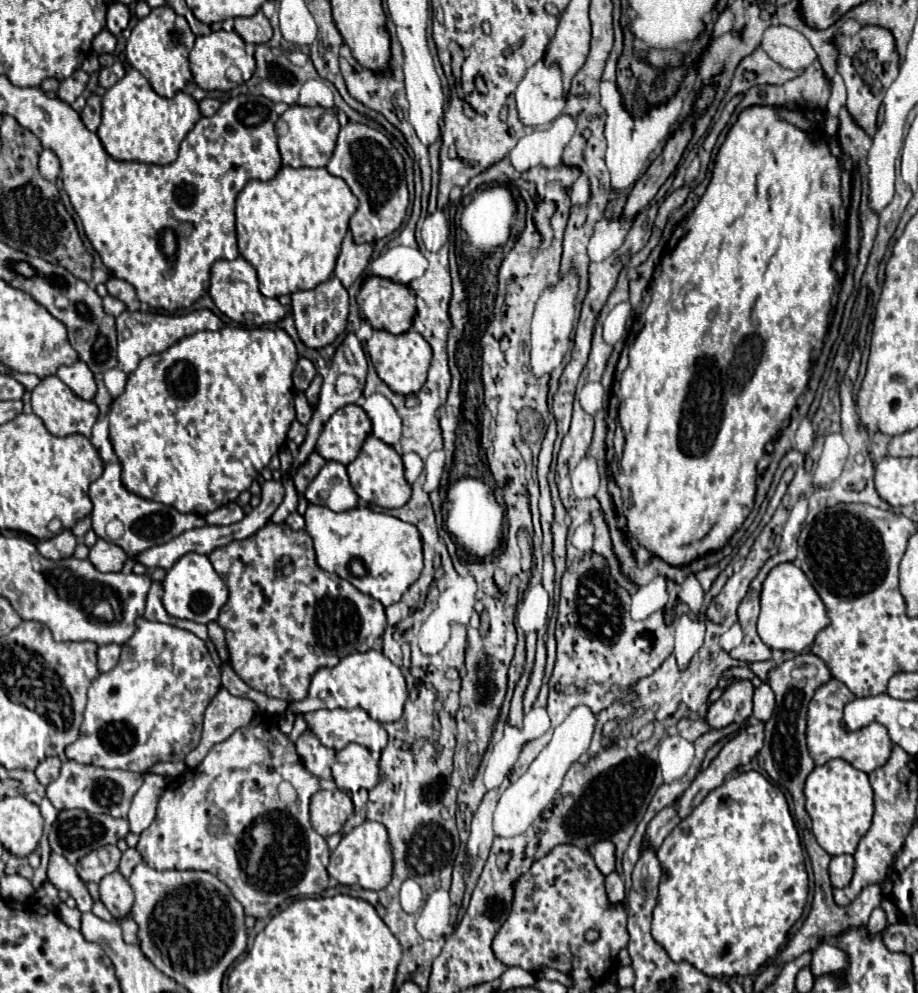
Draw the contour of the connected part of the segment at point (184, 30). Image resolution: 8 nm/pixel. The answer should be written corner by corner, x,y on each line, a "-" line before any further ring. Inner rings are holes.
170,6
152,8
152,12
146,18
138,20
138,24
132,28
130,38
126,40
126,60
150,82
150,86
160,96
172,98
192,80
188,54
194,46
194,38
196,36
192,34
188,22

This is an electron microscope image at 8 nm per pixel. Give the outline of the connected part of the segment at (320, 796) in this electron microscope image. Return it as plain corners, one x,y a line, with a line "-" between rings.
318,790
310,800
310,820
318,834
324,838
342,830
344,822
352,816
352,798
342,790

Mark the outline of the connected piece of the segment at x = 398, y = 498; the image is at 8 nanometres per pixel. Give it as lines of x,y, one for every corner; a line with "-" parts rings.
372,434
366,438
358,458
348,464
348,476
358,496
370,492
370,504
376,504
380,508
400,508
408,502
410,484
404,478
404,464
402,464
400,454
392,446
374,438

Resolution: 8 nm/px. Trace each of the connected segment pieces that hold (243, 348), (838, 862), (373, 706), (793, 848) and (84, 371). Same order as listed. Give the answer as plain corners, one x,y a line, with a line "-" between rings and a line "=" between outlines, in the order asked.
229,324
210,332
202,330
192,336
186,336
184,340
178,340
172,348
148,356
140,362
136,372
128,376
124,394
120,394
108,412
108,422
110,422
110,444
114,448
114,454
120,460
122,466
122,484
128,488
128,492
146,498
146,500
156,500
168,506
174,506
178,512
192,512
198,516
206,516
208,512
214,512
216,508
232,502
238,498
240,492
248,490
252,480
268,466
270,458
278,454
278,450
286,442
286,434
290,430
290,424
296,420
294,412
294,384
292,384
292,372
298,362
298,352
294,346
294,340
282,330
282,328
246,327
244,325
=
850,854
832,856
828,874
830,874
830,882
834,888
848,886
852,880
852,874
854,874
854,856
850,856
=
368,650
356,652
340,660
334,668
320,668
312,678
310,692
304,700
292,702
290,710
294,714
306,714
320,708
364,708
376,722
396,722
402,716
404,702
408,700
406,680
396,664
392,664
382,652
=
742,772
738,776
728,778
722,786
718,786
716,790
712,790
704,802
700,806
696,806
692,810
692,814
688,818
684,818
664,840
664,844
658,848
658,860
664,866
666,872
666,880
660,884
660,902
654,908
654,920
652,920
652,936
654,940
664,946
664,950
668,952
668,956
674,962
690,962
692,966
696,966
700,972
704,972
706,976
750,976
754,974
760,966
764,966
768,960
772,960
780,946
786,942
788,930
794,926
794,922
800,918
804,904
806,904
806,896
808,896
808,874
806,874
806,866
804,866
804,852
802,852
802,844
795,821
792,820
790,810
788,810
788,802
784,798
784,794
780,792
780,788
776,784
772,784
770,780
766,780
760,772
=
78,360
76,364
72,366
60,366
56,370
56,376
80,398
84,400
92,400
94,394
96,394
96,382
94,382
94,376
90,372
90,368

